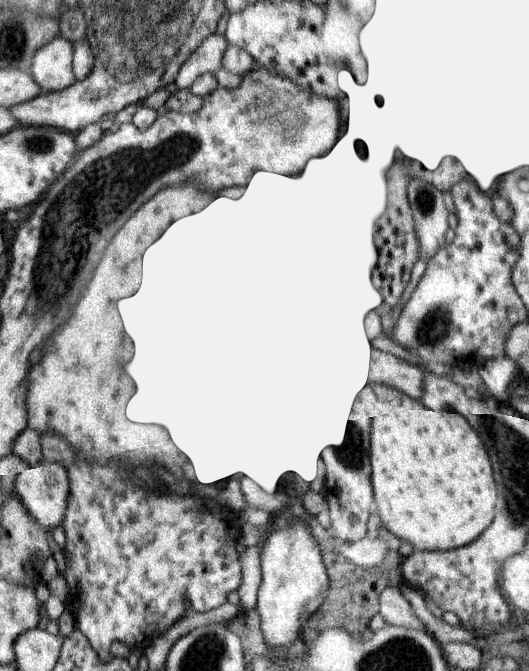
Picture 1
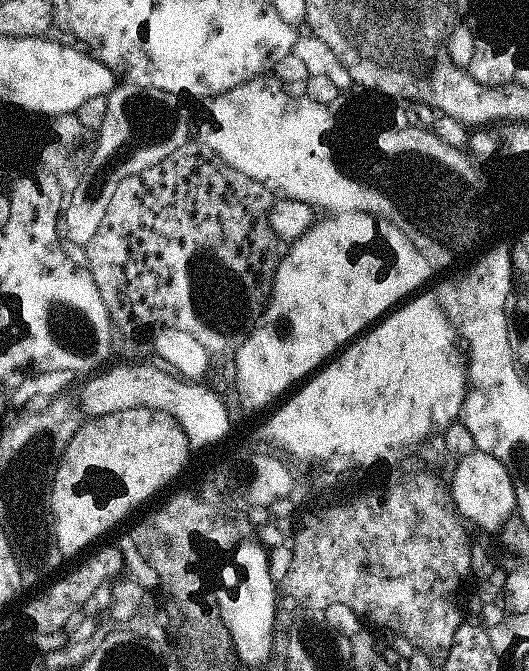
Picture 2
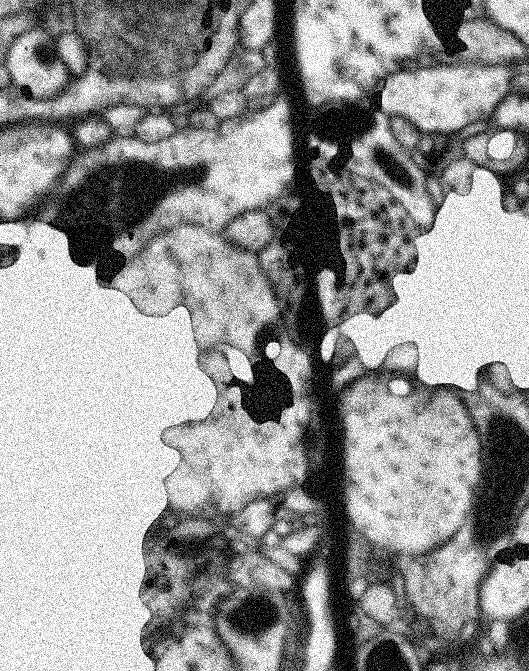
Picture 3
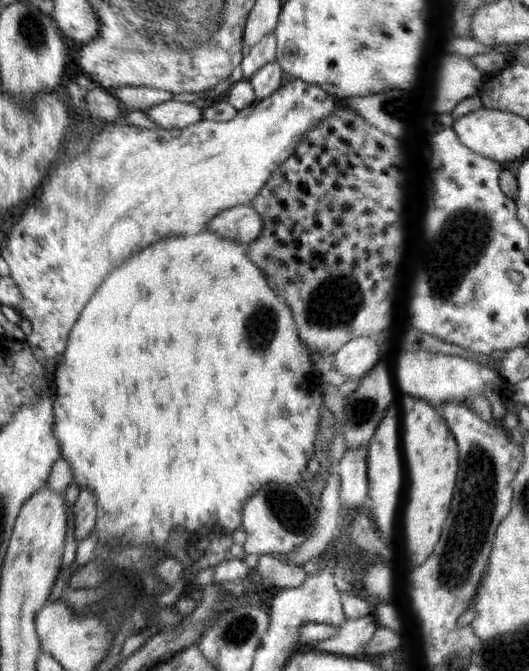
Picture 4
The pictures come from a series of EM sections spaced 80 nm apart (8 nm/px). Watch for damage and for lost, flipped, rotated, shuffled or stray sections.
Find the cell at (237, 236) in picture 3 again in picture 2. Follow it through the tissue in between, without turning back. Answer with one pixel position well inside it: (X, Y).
(288, 219)

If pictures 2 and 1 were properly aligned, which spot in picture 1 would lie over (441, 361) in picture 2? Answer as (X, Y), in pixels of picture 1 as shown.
(46, 369)

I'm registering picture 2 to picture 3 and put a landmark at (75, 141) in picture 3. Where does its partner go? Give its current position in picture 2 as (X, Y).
(466, 138)

